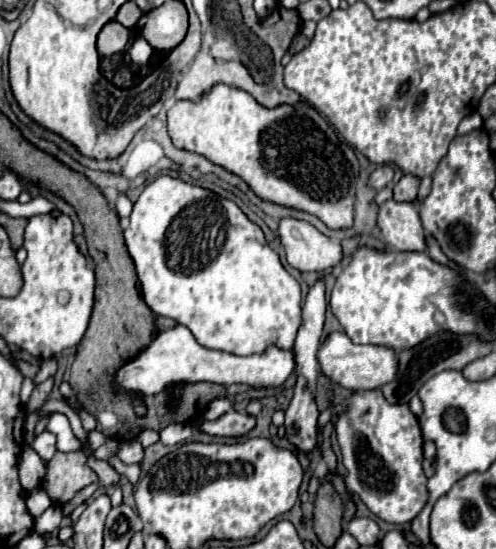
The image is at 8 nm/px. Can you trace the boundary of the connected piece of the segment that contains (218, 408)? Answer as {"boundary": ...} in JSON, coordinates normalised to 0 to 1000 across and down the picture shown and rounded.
{"boundary":[[[456,723],[429,729],[429,732],[423,732],[421,740],[417,740],[415,752],[411,749],[411,760],[419,765],[435,765],[468,743],[464,730]]]}

